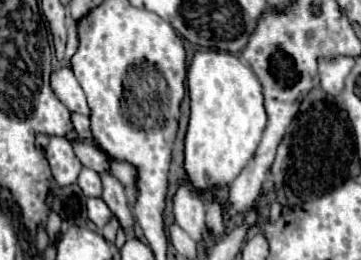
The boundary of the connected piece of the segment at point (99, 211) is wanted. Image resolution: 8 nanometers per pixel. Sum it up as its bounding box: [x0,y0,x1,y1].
[87,197,113,229]

